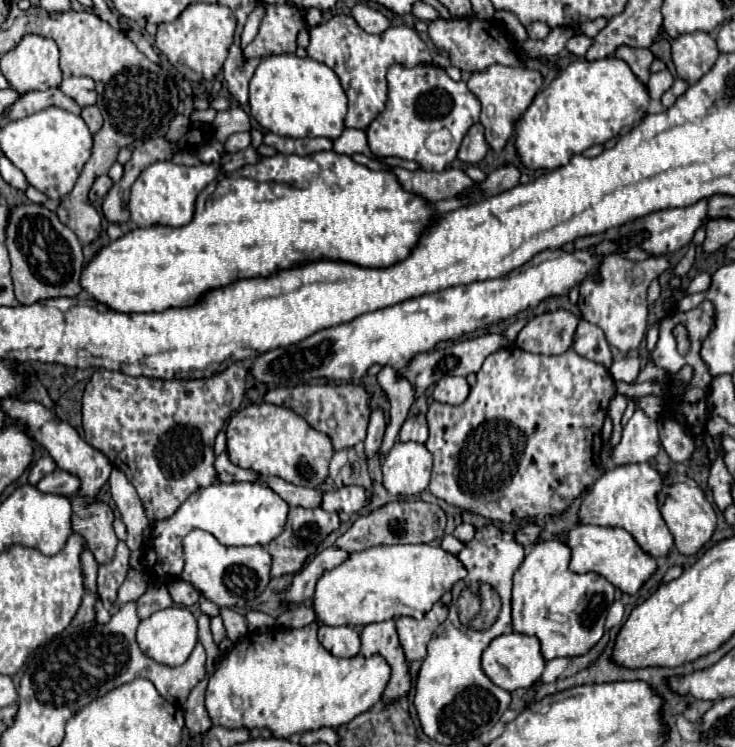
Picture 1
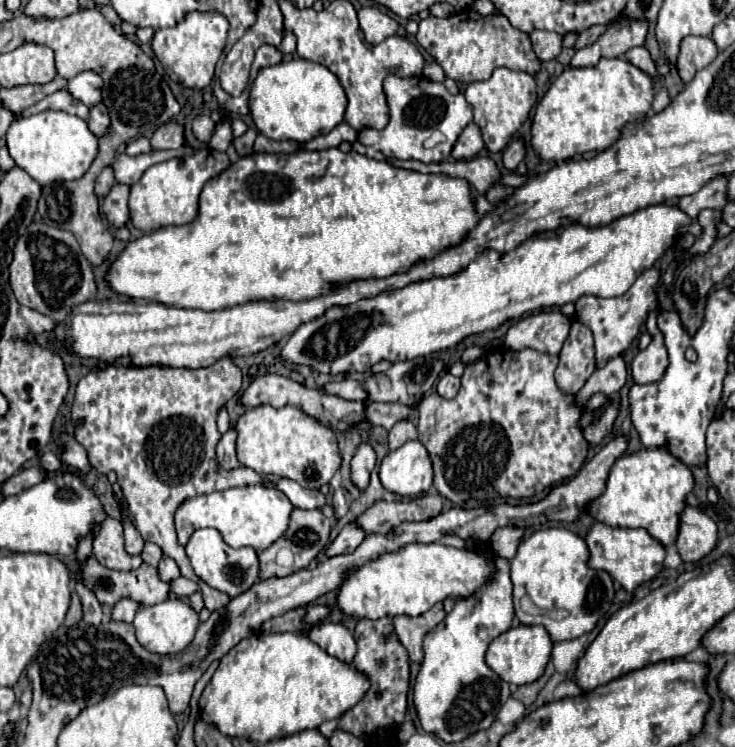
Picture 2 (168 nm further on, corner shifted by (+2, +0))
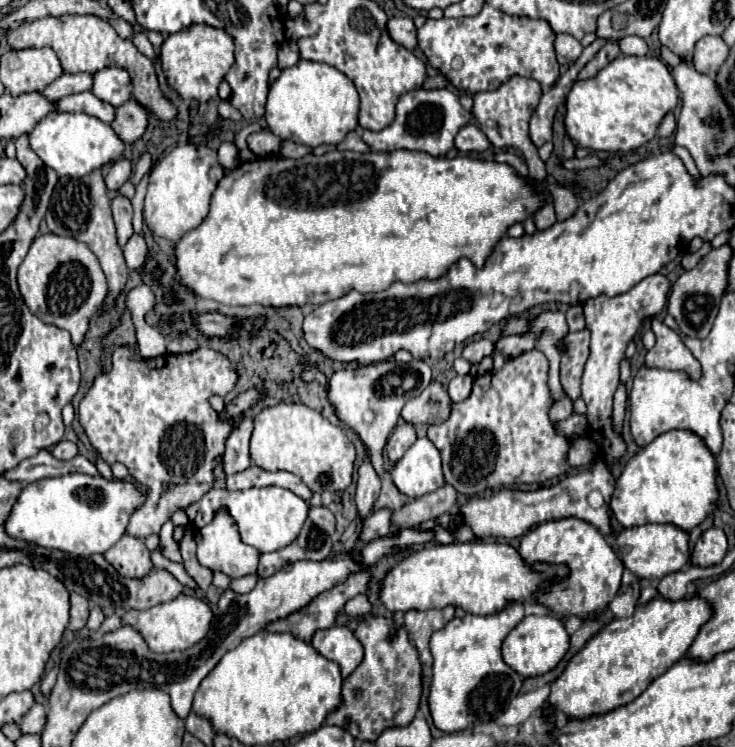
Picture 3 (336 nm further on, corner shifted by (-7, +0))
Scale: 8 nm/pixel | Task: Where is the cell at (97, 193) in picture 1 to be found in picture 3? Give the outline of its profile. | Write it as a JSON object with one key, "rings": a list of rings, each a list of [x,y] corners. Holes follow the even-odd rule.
{"rings":[[[126,158],[116,160],[106,174],[106,188],[108,190],[120,190],[120,186],[130,178],[130,170],[132,170],[132,164]]]}

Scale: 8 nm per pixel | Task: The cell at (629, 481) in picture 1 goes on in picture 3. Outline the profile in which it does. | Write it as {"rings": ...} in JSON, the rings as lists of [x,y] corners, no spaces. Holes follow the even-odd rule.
{"rings":[[[670,430],[660,434],[652,444],[636,452],[624,466],[616,480],[610,510],[624,528],[644,524],[674,524],[690,532],[708,514],[714,512],[718,498],[716,464],[704,442],[684,430]]]}

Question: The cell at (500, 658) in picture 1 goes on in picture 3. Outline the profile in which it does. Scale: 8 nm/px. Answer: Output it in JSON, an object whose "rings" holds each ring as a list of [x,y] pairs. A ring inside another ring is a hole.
{"rings":[[[526,616],[504,640],[502,658],[504,662],[518,672],[522,678],[542,676],[556,668],[556,664],[564,658],[568,650],[568,632],[564,630],[564,622],[558,616]]]}

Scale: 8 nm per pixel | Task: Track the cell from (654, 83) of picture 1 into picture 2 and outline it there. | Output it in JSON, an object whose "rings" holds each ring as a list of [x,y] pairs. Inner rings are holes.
{"rings":[[[639,46],[639,48],[631,48],[631,50],[627,50],[627,52],[623,54],[623,58],[625,58],[627,62],[631,62],[633,66],[641,68],[643,72],[647,72],[653,80],[657,80],[655,64],[653,64],[653,60],[651,60],[651,56],[649,56],[649,52],[647,52],[645,46]]]}

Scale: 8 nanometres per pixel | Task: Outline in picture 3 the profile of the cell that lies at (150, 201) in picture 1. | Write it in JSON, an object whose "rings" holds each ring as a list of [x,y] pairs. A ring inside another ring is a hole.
{"rings":[[[186,144],[166,154],[150,174],[150,184],[144,200],[144,222],[160,238],[172,242],[180,240],[182,234],[202,224],[208,214],[210,196],[224,176],[224,166],[218,162],[216,150],[206,144]]]}

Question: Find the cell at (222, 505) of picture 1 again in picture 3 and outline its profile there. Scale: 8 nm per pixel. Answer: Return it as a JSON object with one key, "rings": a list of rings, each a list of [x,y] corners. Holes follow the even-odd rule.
{"rings":[[[264,486],[264,488],[248,488],[248,490],[238,490],[230,492],[226,488],[214,488],[210,490],[200,502],[194,502],[186,508],[190,524],[200,530],[206,524],[210,524],[220,508],[226,508],[228,514],[234,518],[240,530],[240,538],[244,544],[254,546],[260,552],[274,552],[284,546],[288,546],[292,540],[296,540],[310,506],[292,494],[290,490],[278,488],[278,486]]]}

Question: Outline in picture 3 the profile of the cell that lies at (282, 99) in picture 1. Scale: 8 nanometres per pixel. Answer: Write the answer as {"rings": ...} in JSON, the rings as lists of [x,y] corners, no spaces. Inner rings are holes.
{"rings":[[[300,60],[298,64],[282,70],[280,78],[270,84],[268,100],[266,100],[266,114],[264,120],[272,134],[280,136],[282,140],[294,140],[306,146],[320,146],[320,144],[340,144],[344,136],[358,126],[358,92],[348,76],[338,72],[330,64]]]}

